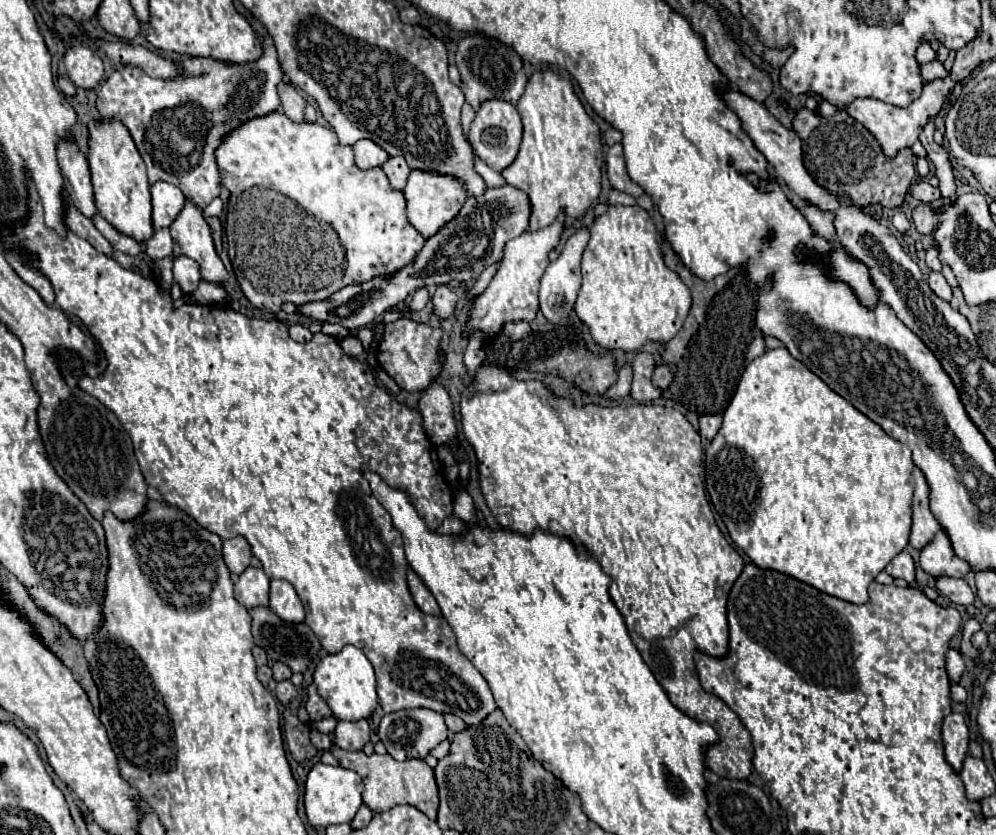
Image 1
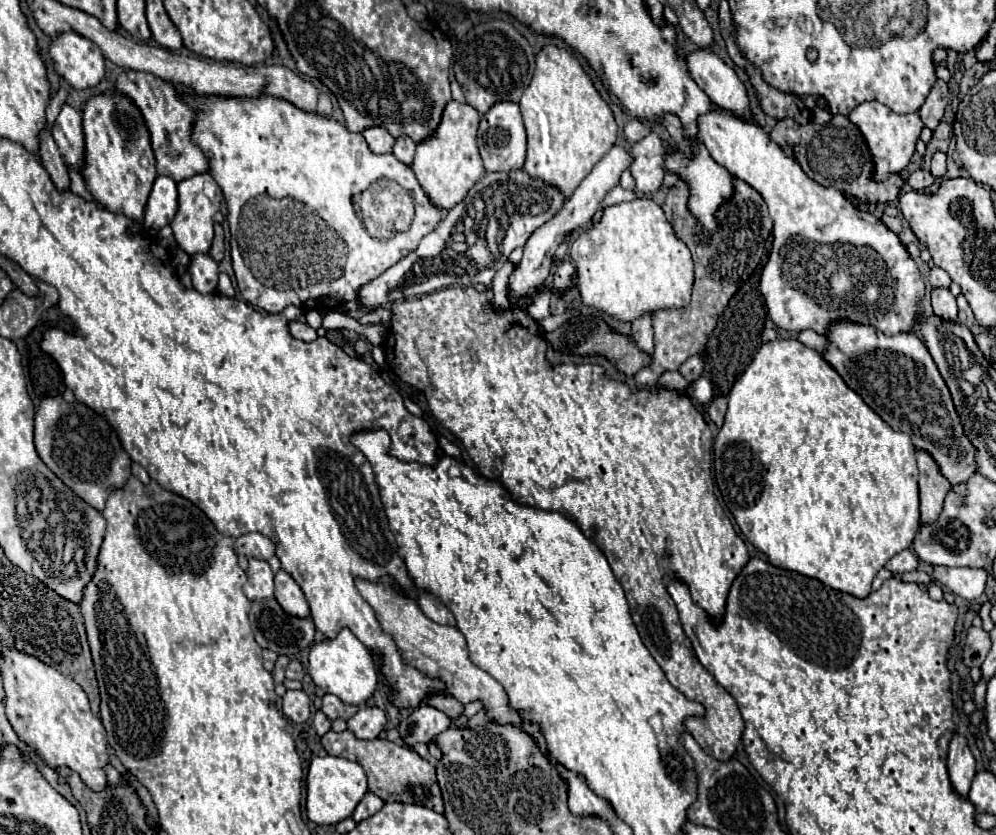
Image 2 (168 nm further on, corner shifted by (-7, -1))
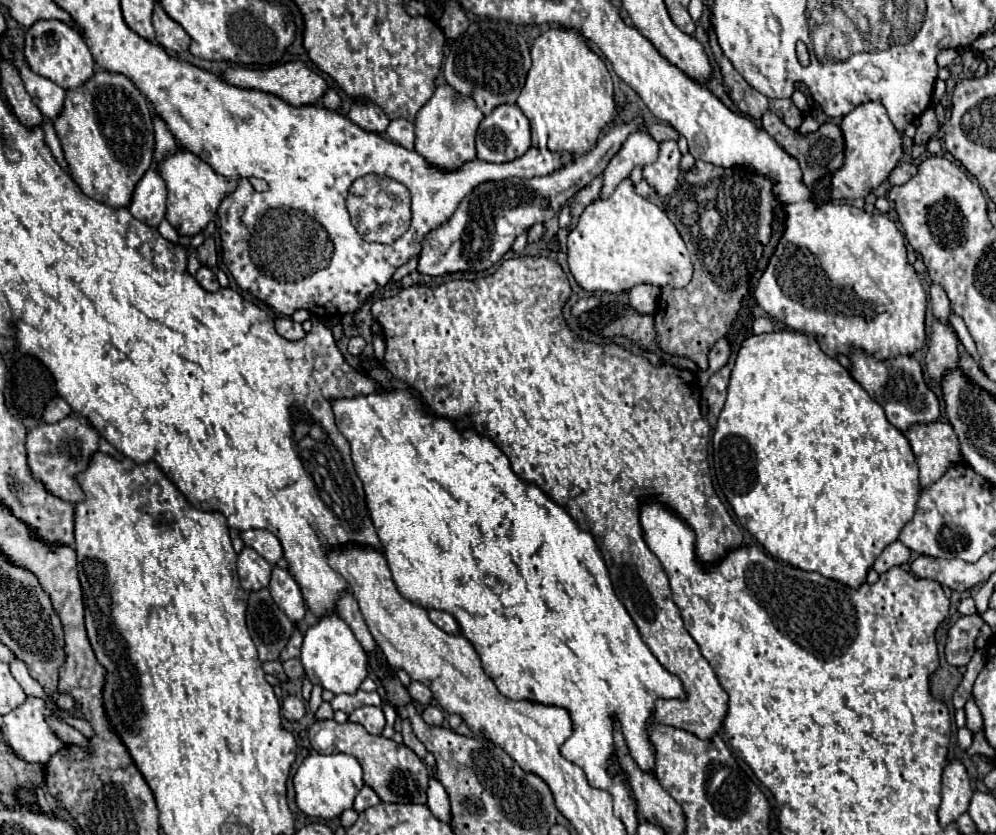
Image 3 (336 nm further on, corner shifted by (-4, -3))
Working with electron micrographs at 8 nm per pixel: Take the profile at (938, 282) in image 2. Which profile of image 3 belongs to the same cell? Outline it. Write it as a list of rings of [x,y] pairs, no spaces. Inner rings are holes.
[[[932,284],[930,286],[930,306],[936,318],[946,320],[948,322],[948,314],[950,314],[950,300],[944,292],[944,288],[940,284]]]

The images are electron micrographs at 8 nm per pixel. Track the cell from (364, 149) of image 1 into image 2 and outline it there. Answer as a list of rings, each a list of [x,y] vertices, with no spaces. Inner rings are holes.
[[[371,126],[369,130],[363,130],[363,136],[375,154],[387,154],[393,150],[395,138],[383,126]]]

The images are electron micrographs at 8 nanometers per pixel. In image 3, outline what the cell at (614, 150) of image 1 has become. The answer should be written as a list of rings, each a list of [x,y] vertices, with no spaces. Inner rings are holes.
[[[664,140],[660,142],[656,162],[642,168],[642,180],[646,180],[658,196],[668,196],[678,186],[680,156],[678,144],[674,140]]]

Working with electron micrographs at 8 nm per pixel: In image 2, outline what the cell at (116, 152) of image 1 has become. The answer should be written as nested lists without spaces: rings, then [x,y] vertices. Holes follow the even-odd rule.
[[[105,92],[91,96],[85,102],[81,124],[85,134],[81,174],[87,190],[103,208],[125,214],[131,220],[141,220],[153,180],[157,178],[149,130],[145,126],[141,110],[137,110],[129,96],[119,92]]]

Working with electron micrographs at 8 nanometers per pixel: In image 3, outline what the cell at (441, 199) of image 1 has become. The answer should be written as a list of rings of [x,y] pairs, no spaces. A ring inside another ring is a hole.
[[[448,84],[438,86],[434,96],[420,108],[416,116],[416,146],[414,150],[426,160],[428,166],[444,170],[444,172],[454,172],[462,168],[466,162],[476,160],[476,148],[474,148],[474,138],[480,120],[484,114],[478,110],[474,100],[470,96],[462,96],[454,92]]]

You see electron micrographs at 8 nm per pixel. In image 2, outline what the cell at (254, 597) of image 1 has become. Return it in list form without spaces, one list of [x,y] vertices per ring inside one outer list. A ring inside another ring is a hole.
[[[249,558],[247,568],[247,584],[245,594],[249,600],[269,600],[273,598],[273,572],[267,564],[267,560]]]

